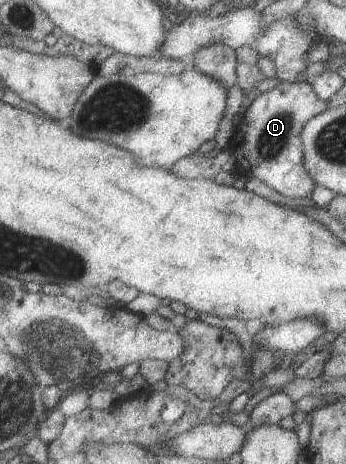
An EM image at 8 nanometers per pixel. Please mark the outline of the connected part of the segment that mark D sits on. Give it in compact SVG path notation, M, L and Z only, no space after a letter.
M308 81L282 82L259 95L234 128L228 145L235 154L238 174L247 179L256 177L289 199L308 197L315 185L302 166L303 144L300 133L305 122L315 114L321 114L327 109L326 105L326 101L315 95Z

